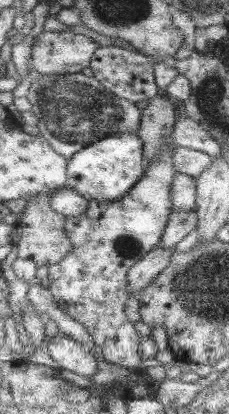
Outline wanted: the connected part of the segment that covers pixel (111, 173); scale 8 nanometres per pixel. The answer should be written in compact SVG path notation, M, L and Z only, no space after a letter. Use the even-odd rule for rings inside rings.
M121 132L114 133L101 141L95 142L93 145L84 147L78 151L71 161L68 163L68 182L66 188L74 189L85 199L91 201L119 201L127 196L131 188L135 187L145 176L145 142L140 132Z

